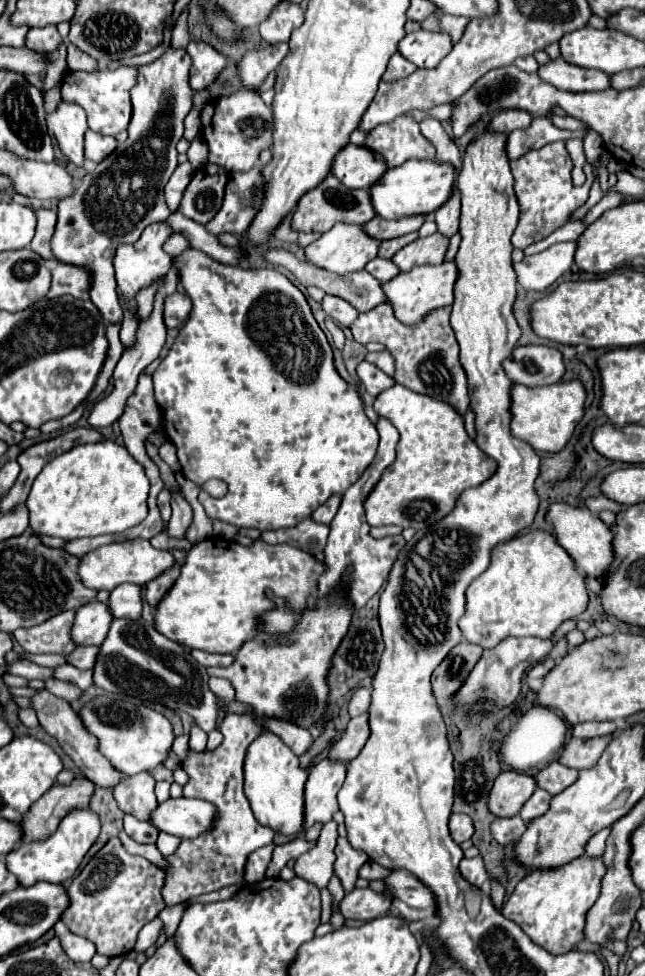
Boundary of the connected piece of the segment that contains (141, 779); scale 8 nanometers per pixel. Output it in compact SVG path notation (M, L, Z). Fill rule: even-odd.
M143 771L131 777L123 777L123 781L115 785L113 797L123 813L149 821L147 813L151 813L151 809L157 803L153 787L155 787L155 779L151 777L151 773Z

